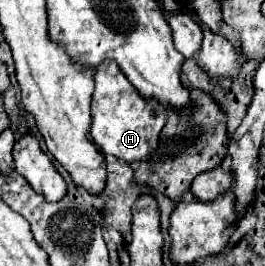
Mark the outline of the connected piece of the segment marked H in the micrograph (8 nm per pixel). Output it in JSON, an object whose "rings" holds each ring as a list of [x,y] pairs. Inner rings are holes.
{"rings":[[[104,61],[96,67],[96,89],[92,99],[92,141],[106,155],[114,155],[120,161],[136,163],[150,161],[158,145],[158,135],[166,123],[166,109],[152,101],[144,99],[120,71],[116,61]]]}

